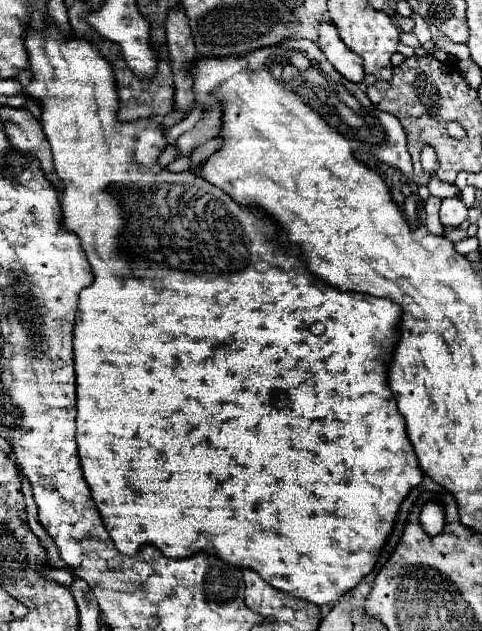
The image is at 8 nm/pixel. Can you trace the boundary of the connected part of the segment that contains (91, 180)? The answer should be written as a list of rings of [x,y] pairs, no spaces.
[[[50,21],[50,27],[44,33],[28,31],[26,49],[30,69],[34,73],[26,93],[42,101],[40,123],[52,145],[56,173],[64,181],[64,193],[60,197],[64,215],[62,221],[68,231],[76,231],[80,235],[82,247],[94,271],[92,285],[80,291],[74,325],[78,397],[76,443],[84,479],[90,485],[92,499],[102,515],[104,527],[116,547],[128,557],[138,557],[140,547],[146,543],[158,547],[170,559],[186,559],[204,551],[216,555],[232,567],[256,571],[268,585],[288,595],[316,605],[338,601],[374,569],[380,549],[392,531],[402,499],[422,481],[422,469],[418,467],[414,447],[406,435],[406,423],[386,383],[386,363],[398,337],[400,307],[390,299],[356,291],[340,291],[314,277],[300,259],[296,251],[298,247],[292,247],[290,243],[284,247],[278,241],[284,235],[266,213],[240,207],[222,189],[210,185],[194,173],[168,173],[158,167],[156,159],[166,147],[162,125],[152,117],[132,123],[116,121],[118,93],[114,73],[86,39],[66,39]]]

